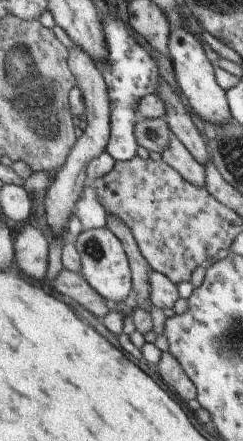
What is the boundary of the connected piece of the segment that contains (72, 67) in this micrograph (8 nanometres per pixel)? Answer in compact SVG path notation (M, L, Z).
M71 45L69 49L66 49L66 53L68 71L72 74L74 87L79 89L84 102L85 112L83 117L85 117L87 125L85 125L81 137L74 142L67 158L64 160L63 166L55 173L54 178L44 193L45 225L49 227L52 237L60 233L63 227L67 227L71 208L78 201L84 189L83 182L86 180L87 165L105 150L110 127L110 110L108 109L106 86L97 65L77 45Z

